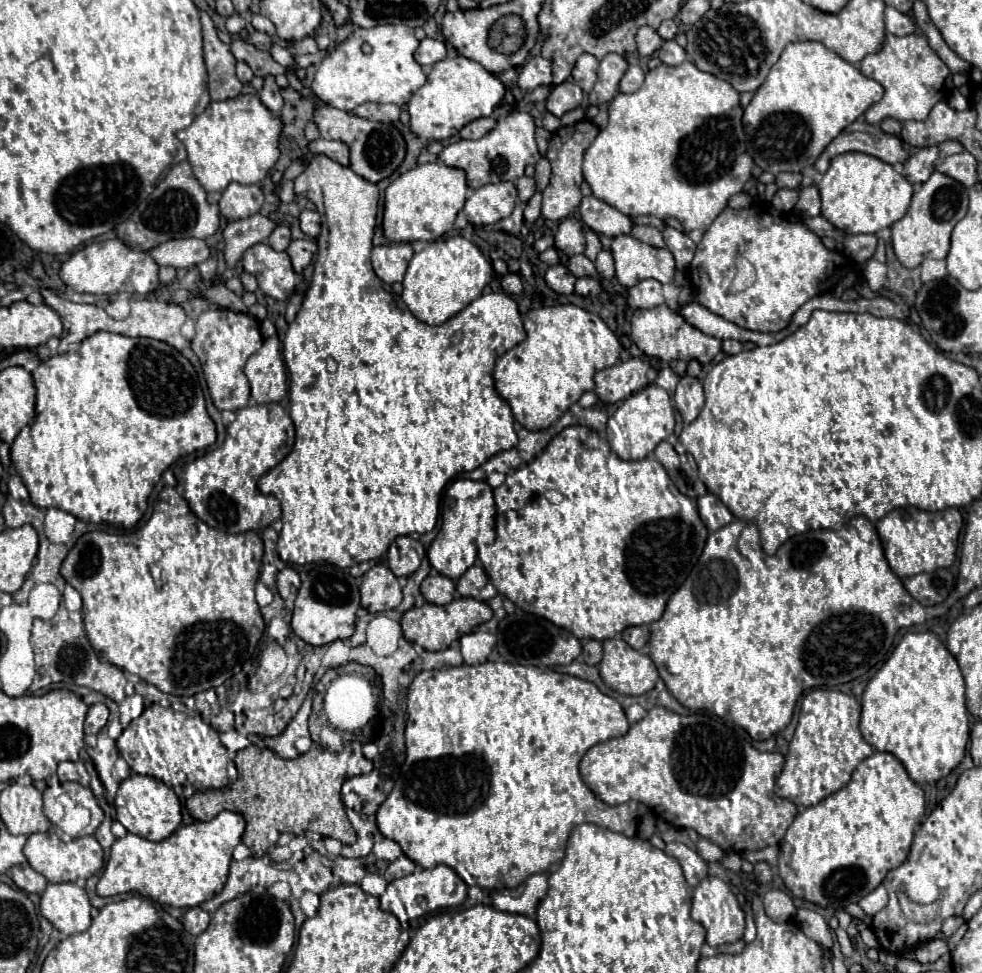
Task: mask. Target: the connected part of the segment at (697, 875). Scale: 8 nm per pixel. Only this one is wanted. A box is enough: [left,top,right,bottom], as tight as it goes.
[663,843,707,887]

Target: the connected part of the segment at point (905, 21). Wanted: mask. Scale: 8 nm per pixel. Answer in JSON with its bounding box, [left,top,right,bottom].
[885,7,915,35]

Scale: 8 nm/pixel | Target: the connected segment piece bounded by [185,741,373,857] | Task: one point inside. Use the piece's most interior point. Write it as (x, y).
(275, 795)

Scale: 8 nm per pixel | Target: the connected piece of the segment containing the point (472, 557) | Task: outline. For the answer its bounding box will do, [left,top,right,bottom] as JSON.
[427,479,496,581]

